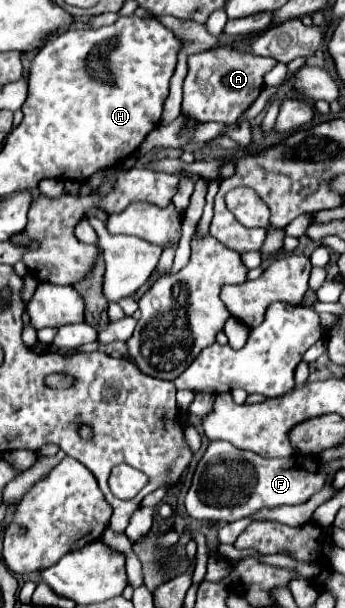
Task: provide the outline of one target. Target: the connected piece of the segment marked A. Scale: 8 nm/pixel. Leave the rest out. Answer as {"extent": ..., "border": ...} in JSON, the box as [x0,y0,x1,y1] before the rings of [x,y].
{"extent":[182,45,276,125],"border":[[[230,45],[212,47],[188,59],[188,75],[184,79],[184,101],[182,113],[206,123],[216,121],[222,125],[232,125],[236,119],[258,99],[264,87],[264,75],[276,65],[272,57],[256,57],[252,53],[236,51]]]}

